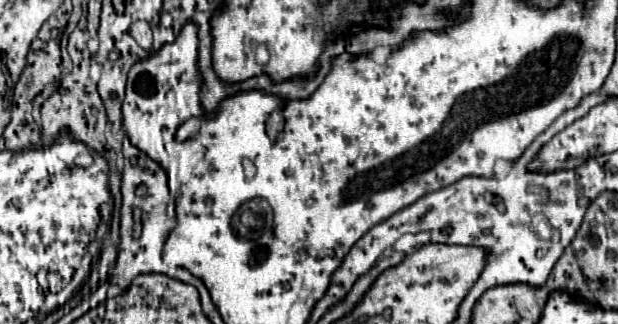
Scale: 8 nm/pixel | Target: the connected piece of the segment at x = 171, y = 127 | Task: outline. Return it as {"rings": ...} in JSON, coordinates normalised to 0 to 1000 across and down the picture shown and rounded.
{"rings":[[[299,74],[280,136],[267,136],[248,173],[222,191],[206,241],[206,290],[196,327],[199,395],[218,457],[228,457],[244,494],[277,494],[270,420],[280,420],[303,364],[328,364],[322,327],[325,241],[319,216],[319,80]]]}

